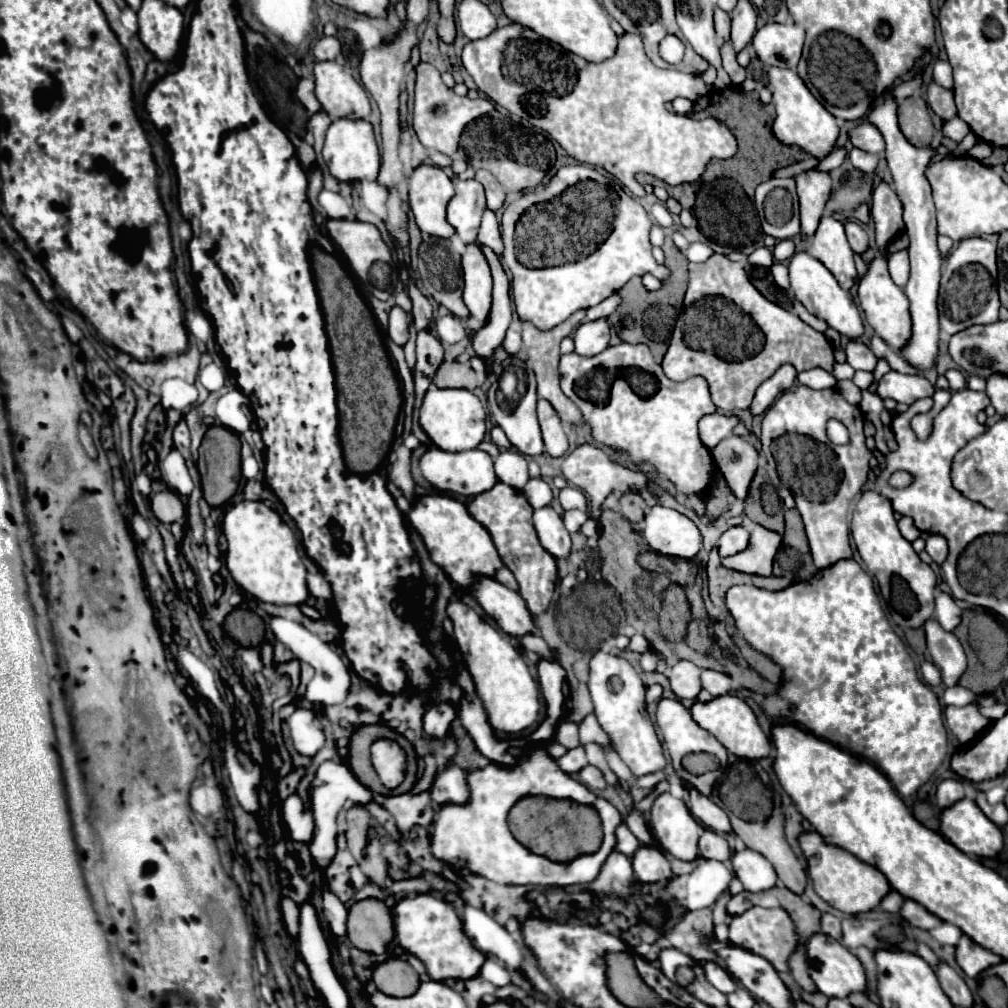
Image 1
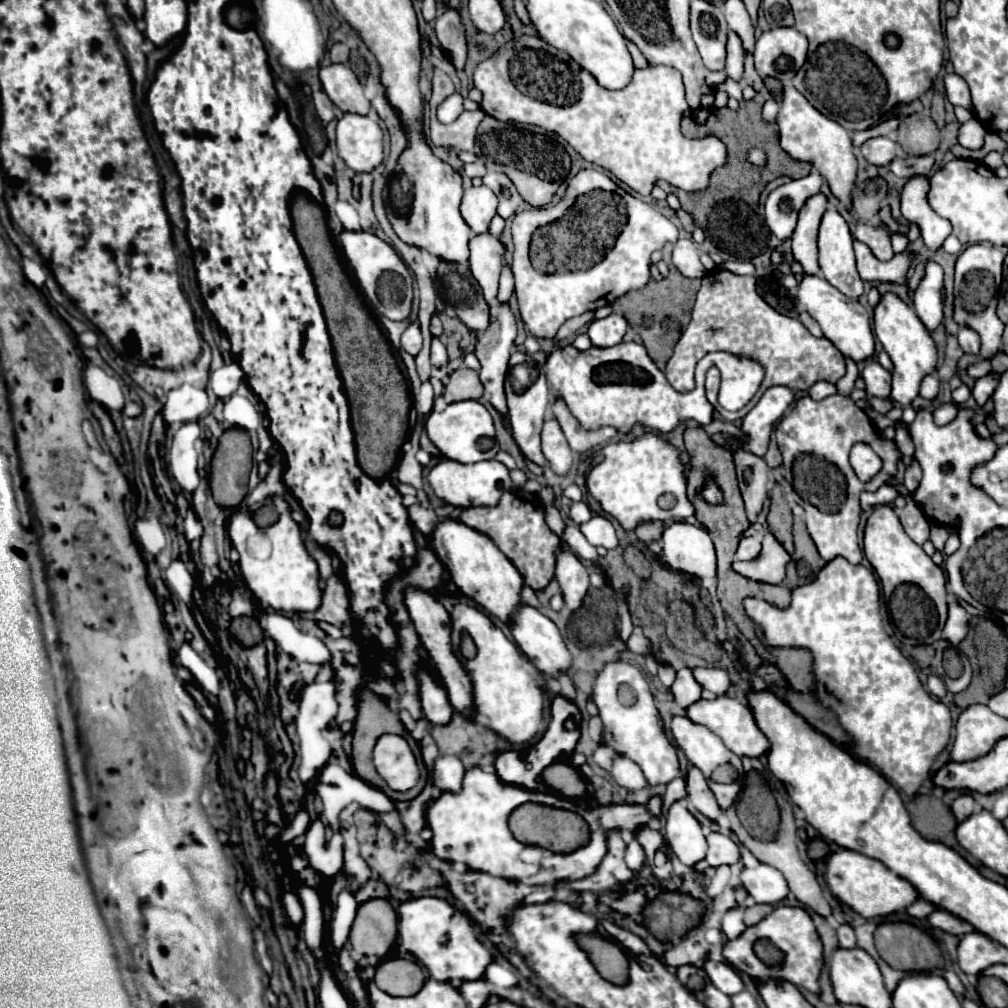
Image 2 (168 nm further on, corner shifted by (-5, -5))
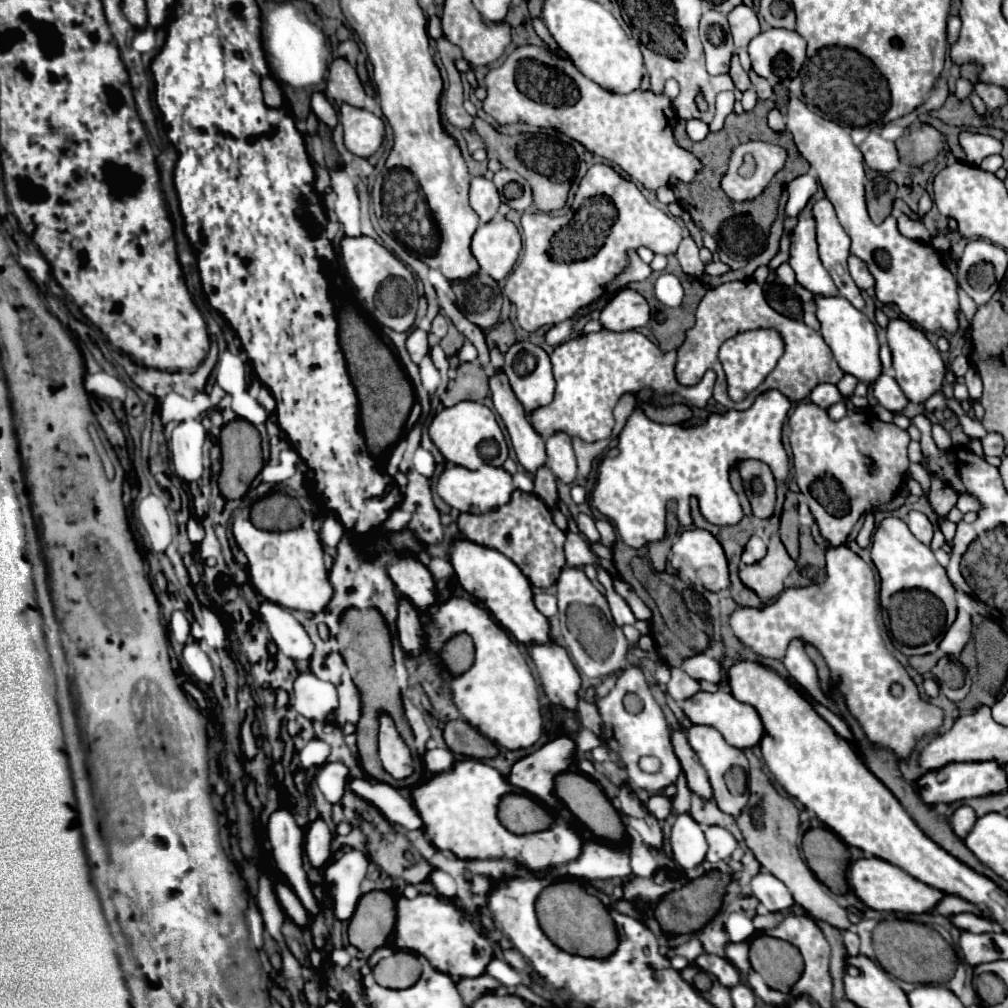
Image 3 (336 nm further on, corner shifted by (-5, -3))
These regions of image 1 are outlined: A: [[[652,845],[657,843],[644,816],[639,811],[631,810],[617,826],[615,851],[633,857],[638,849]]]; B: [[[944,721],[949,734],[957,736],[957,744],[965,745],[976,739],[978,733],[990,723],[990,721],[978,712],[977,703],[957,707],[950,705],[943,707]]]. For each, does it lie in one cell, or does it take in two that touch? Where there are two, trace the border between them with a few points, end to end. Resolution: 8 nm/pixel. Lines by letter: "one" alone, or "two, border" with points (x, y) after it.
A: two, border (622, 822), (638, 841), (638, 848)
B: one

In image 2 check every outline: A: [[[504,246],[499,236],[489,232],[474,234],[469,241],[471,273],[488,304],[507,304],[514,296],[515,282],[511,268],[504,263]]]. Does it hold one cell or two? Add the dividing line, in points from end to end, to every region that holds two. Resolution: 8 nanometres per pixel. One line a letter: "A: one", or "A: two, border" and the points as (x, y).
A: two, border (504, 263), (500, 271), (498, 289), (492, 301), (493, 303)

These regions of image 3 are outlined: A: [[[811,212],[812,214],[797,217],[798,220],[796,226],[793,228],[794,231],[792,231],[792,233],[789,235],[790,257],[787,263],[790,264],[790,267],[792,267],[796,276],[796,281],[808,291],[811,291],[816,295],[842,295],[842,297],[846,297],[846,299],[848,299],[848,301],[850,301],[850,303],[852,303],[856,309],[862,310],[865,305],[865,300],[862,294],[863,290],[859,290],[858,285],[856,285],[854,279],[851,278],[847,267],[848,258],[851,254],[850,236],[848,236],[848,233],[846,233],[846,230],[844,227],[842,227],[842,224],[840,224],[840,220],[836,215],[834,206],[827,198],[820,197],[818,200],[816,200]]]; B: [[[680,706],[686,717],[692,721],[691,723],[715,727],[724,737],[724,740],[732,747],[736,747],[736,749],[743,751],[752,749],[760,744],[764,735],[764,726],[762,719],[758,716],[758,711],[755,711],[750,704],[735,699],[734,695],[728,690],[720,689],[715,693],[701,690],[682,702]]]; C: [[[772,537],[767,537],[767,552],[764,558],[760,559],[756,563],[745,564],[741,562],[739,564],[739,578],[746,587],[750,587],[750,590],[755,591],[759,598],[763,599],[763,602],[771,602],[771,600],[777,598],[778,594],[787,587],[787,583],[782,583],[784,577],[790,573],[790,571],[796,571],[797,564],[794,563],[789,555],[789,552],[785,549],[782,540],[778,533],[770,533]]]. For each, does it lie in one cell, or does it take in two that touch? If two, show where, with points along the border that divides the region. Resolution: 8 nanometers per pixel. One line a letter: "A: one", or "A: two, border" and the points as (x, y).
A: two, border (812, 213), (815, 222), (816, 243), (820, 262), (833, 282), (837, 293)
B: one
C: one

